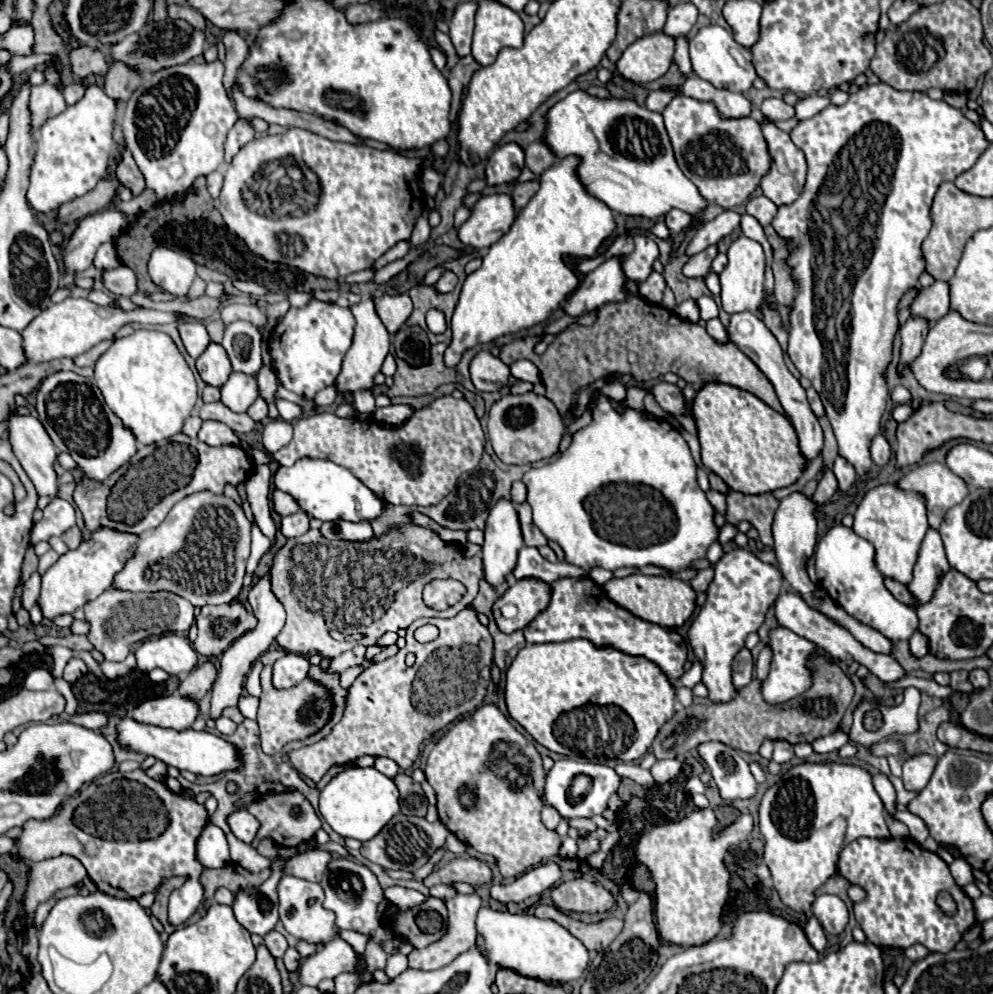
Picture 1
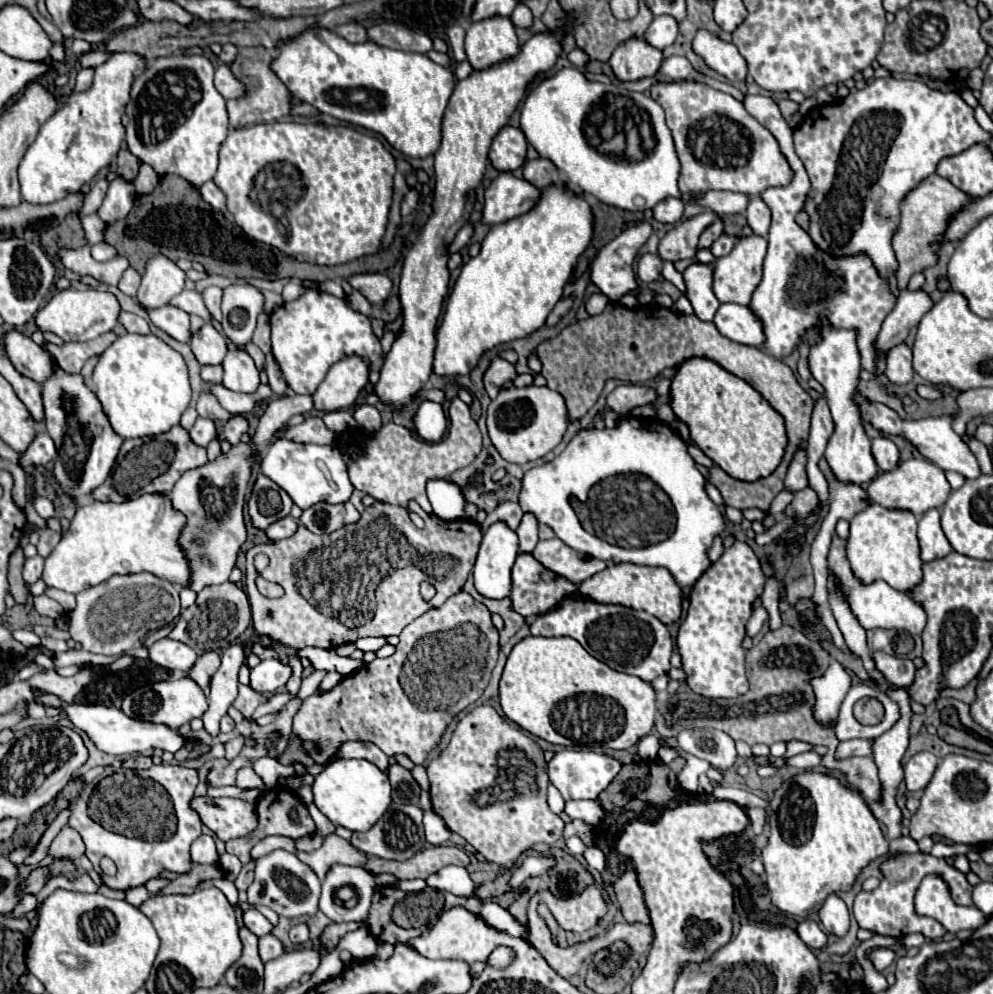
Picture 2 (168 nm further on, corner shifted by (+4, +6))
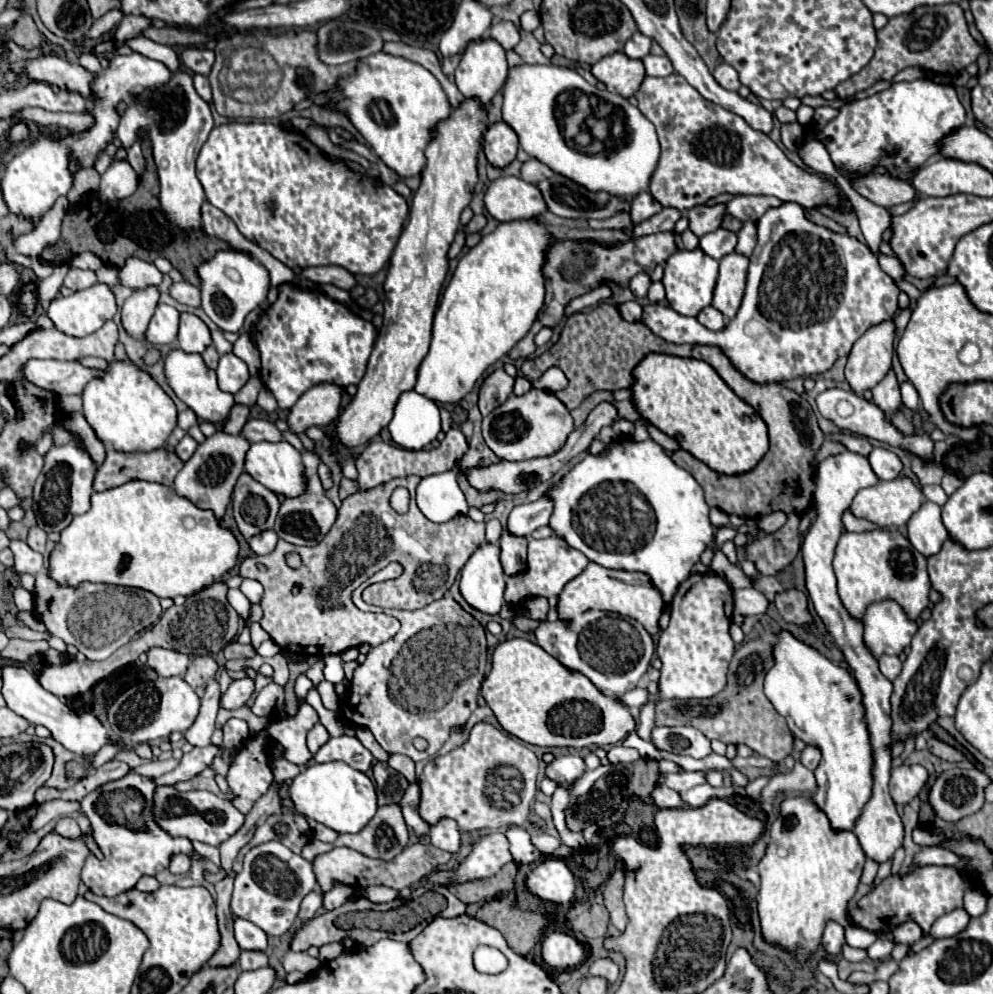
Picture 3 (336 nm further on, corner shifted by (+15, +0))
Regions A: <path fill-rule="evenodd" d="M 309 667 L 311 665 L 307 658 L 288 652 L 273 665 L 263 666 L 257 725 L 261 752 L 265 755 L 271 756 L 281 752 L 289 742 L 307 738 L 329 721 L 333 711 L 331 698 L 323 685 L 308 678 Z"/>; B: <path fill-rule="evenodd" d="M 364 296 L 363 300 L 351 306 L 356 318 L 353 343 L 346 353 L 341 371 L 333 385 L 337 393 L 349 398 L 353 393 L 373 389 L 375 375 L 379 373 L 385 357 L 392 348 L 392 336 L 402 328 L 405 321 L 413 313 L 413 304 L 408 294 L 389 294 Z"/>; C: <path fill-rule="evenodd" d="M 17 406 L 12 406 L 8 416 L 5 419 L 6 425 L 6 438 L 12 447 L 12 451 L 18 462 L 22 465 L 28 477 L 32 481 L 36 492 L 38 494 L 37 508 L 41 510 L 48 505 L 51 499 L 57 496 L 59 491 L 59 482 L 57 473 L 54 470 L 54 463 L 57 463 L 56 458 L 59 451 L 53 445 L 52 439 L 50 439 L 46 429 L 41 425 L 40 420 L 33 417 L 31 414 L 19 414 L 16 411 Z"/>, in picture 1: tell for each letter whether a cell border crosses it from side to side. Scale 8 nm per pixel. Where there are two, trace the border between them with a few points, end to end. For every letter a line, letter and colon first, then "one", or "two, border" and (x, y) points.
A: two, border (272, 665), (271, 684), (278, 689), (288, 688), (307, 678)
B: two, border (370, 296), (376, 315), (391, 336)
C: one

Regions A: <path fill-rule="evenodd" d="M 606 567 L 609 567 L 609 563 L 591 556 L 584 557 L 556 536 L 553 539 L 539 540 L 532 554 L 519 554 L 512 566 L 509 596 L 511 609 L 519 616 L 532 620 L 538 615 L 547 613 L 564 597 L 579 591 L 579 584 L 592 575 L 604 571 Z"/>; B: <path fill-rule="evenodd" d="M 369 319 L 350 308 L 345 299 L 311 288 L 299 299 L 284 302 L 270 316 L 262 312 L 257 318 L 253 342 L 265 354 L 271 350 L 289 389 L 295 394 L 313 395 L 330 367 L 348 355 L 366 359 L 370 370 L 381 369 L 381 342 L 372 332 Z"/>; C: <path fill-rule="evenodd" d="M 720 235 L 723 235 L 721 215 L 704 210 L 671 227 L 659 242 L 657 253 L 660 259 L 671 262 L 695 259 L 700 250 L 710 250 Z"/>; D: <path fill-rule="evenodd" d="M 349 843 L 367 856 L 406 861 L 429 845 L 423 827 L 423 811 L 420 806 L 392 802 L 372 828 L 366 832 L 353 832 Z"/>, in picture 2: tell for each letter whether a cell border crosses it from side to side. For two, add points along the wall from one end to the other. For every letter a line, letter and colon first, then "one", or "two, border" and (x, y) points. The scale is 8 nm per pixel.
A: two, border (532, 554), (550, 570), (578, 584)
B: two, border (269, 316), (269, 345), (271, 349)
C: two, border (720, 219), (714, 220), (699, 235), (696, 243), (697, 251)
D: one

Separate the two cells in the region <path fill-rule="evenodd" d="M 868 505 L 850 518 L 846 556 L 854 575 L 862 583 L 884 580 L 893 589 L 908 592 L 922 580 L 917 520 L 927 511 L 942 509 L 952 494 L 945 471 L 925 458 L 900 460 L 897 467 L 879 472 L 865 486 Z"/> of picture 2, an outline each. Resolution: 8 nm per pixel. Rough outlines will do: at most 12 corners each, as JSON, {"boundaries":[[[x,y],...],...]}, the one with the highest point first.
{"boundaries":[[[900,460],[865,486],[869,500],[919,519],[952,494],[945,471]],[[869,500],[846,556],[862,583],[908,592],[922,580],[912,511]]]}

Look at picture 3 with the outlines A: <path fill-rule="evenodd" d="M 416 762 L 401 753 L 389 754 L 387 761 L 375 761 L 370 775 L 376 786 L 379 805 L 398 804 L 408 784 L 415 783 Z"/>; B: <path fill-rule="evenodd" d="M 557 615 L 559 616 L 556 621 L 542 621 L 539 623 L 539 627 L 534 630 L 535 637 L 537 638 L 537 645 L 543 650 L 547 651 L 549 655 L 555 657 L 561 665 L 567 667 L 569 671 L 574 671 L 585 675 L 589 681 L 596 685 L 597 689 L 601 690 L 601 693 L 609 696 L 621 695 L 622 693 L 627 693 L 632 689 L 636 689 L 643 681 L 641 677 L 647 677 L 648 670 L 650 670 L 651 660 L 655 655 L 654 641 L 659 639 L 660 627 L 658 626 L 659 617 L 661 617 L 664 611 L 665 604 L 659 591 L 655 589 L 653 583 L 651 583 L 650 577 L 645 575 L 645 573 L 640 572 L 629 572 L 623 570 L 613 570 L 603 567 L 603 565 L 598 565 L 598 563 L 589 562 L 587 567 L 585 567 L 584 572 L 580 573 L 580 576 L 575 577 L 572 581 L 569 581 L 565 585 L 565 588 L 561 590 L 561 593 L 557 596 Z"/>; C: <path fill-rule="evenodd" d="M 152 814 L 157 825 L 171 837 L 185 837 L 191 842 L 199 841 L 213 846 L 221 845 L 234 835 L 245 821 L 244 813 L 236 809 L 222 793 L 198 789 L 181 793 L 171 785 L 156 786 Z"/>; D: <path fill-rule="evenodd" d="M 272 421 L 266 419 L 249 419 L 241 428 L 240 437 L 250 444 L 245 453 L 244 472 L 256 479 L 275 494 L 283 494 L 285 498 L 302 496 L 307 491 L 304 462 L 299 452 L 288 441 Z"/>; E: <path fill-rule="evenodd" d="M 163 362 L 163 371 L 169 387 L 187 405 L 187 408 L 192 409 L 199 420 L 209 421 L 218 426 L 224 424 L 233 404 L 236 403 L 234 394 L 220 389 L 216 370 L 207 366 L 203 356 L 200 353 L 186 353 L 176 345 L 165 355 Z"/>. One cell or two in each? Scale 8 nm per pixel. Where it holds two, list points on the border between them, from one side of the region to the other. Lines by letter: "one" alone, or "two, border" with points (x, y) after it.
A: two, border (385, 762), (397, 770), (408, 783)
B: two, border (558, 620), (571, 620), (590, 609), (611, 611), (634, 618), (650, 635), (653, 641)
C: one
D: two, border (283, 440), (274, 442), (259, 440), (249, 443)
E: one

